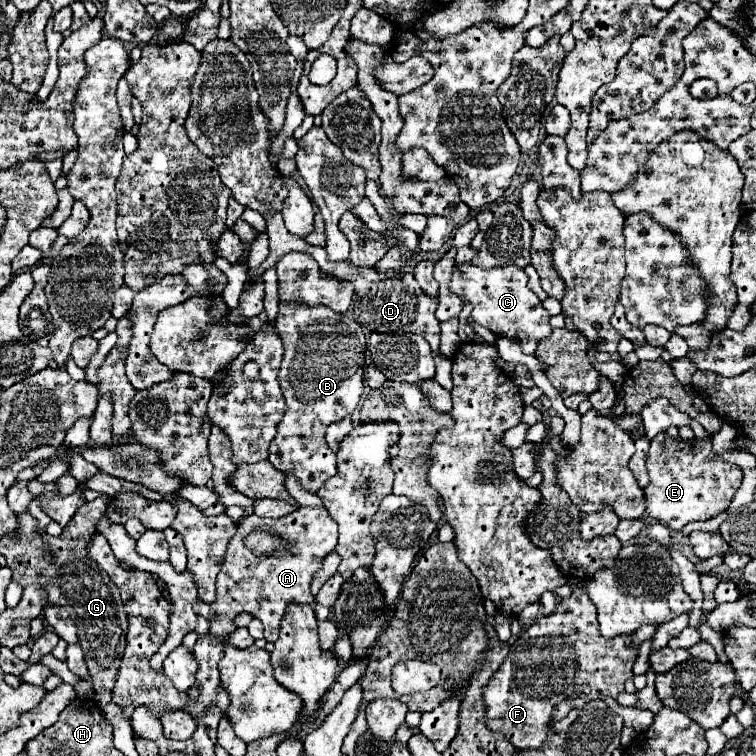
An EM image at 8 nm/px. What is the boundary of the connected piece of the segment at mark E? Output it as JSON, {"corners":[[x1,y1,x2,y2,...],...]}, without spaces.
{"corners":[[666,432,650,442,648,474,650,484,644,488,646,514,666,522,672,530,684,528,692,520,708,520,724,512,742,484,742,470,736,464,724,462,712,450,712,436,704,442,670,438]]}

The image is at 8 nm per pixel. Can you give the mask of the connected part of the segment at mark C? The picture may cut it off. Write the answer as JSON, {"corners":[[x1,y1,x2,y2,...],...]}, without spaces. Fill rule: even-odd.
{"corners":[[470,262,456,264,450,280,452,292,462,300,472,304,472,318,476,324,486,326,496,336,506,336,512,340,544,340,552,334,552,326,548,322,548,312,544,310,540,298,526,286,528,276,522,268,510,264,502,268,478,268]]}

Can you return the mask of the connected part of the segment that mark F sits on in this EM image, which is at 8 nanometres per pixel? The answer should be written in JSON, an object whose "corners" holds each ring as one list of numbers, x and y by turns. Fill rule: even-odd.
{"corners":[[570,580,572,594,556,604,556,610,550,616,540,616,516,642,510,646,510,652,502,666,494,672,490,682,484,688,484,702,488,712,488,728,502,732,516,748,540,748,544,742,544,732,552,720,560,720,568,710,580,708,592,700,604,700,606,696,616,698,624,692,624,682,632,678,632,664,636,660,636,650,630,644,630,636,602,638,596,620,596,606,592,604,584,584]]}

